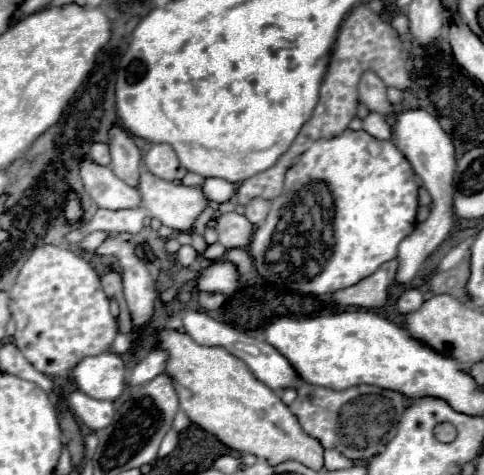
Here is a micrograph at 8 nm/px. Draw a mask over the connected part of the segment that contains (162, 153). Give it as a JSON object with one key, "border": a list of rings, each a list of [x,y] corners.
{"border":[[[153,144],[143,158],[147,170],[163,180],[181,180],[187,170],[177,162],[177,156],[169,144]]]}

